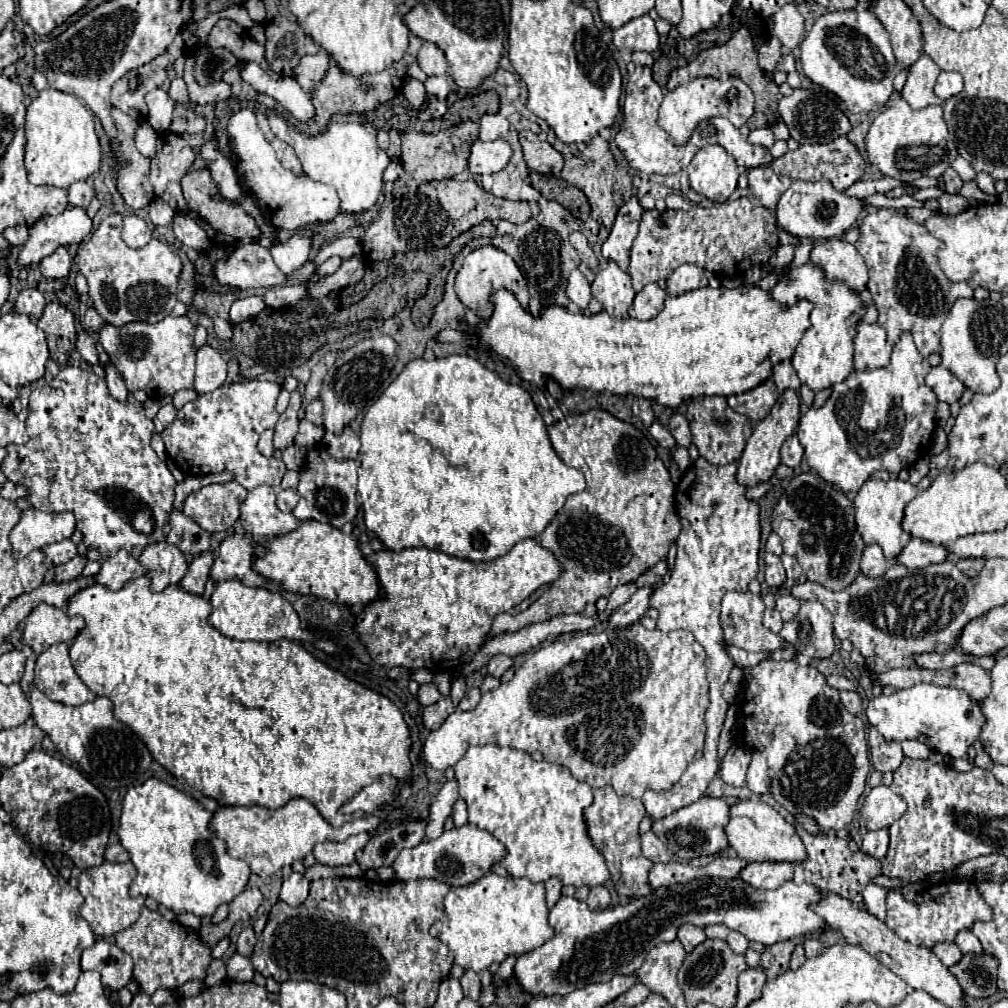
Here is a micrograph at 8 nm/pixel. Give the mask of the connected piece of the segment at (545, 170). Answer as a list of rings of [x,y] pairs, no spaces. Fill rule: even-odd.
[[[522,130],[518,134],[522,150],[524,150],[524,160],[528,168],[540,172],[540,174],[554,174],[560,176],[560,170],[564,166],[564,158],[560,152],[556,152],[548,142],[540,140],[534,132]]]

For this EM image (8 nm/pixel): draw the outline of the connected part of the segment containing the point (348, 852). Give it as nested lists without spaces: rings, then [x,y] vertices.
[[[362,832],[356,836],[350,836],[346,842],[322,842],[314,848],[314,856],[320,864],[326,866],[346,866],[356,862],[356,852],[366,846],[370,840],[370,834]]]

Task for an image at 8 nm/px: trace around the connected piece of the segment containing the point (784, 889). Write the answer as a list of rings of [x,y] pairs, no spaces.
[[[698,878],[688,884],[674,884],[668,888],[658,888],[656,892],[650,892],[648,896],[634,898],[620,906],[608,906],[602,910],[590,910],[586,902],[580,902],[576,898],[562,896],[556,906],[550,910],[550,926],[554,928],[554,936],[544,942],[542,946],[534,948],[528,954],[518,956],[518,962],[514,966],[514,978],[520,982],[520,986],[530,994],[568,994],[576,988],[594,984],[594,982],[608,982],[612,976],[622,974],[634,974],[644,960],[644,954],[648,954],[654,946],[660,942],[672,942],[676,940],[676,932],[682,924],[694,924],[698,928],[706,928],[710,924],[724,924],[732,930],[742,932],[748,940],[762,942],[766,946],[772,946],[782,940],[798,938],[808,932],[816,932],[824,928],[824,920],[810,910],[812,902],[818,902],[822,898],[820,890],[812,884],[794,884],[786,882],[774,890],[758,890],[750,884],[746,884],[742,878]]]

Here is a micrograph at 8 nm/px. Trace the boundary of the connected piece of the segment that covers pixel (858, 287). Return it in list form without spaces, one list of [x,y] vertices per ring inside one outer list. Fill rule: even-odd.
[[[838,238],[818,242],[810,254],[810,260],[822,266],[830,280],[842,280],[856,292],[866,290],[868,268],[852,244]]]

